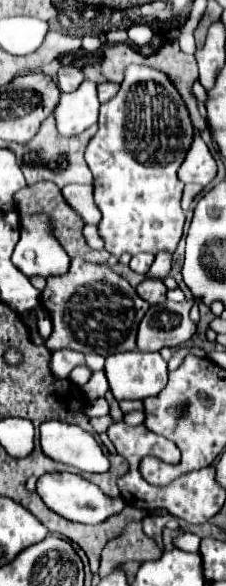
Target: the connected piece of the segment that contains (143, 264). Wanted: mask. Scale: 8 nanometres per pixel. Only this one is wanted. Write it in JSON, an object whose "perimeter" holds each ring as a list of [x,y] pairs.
{"perimeter":[[[141,253],[141,255],[135,255],[133,259],[131,259],[131,263],[129,263],[129,267],[135,271],[135,273],[147,273],[149,271],[149,267],[151,267],[151,263],[153,263],[153,255],[145,255],[145,253]]]}

